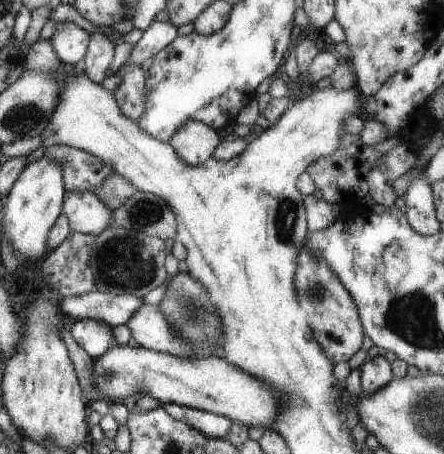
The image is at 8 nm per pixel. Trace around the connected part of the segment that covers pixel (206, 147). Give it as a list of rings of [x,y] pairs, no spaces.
[[[183,121],[168,138],[169,144],[180,159],[189,166],[201,166],[212,156],[222,138],[217,131],[201,121]]]

